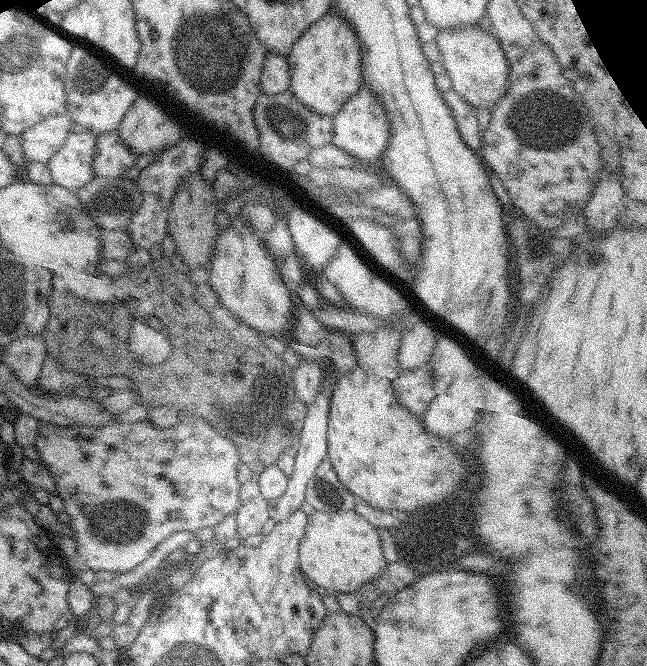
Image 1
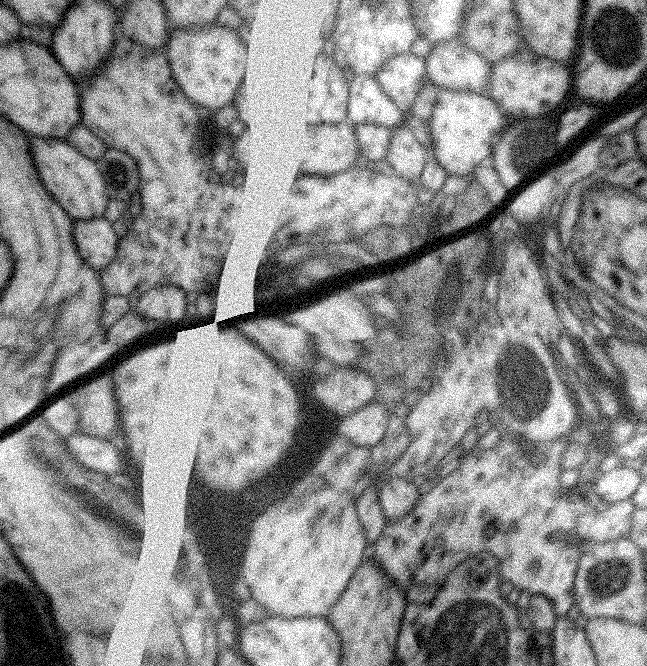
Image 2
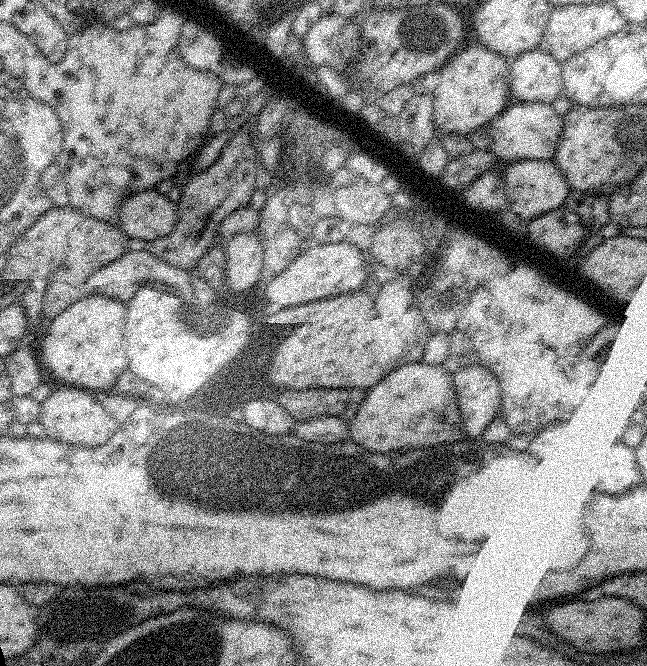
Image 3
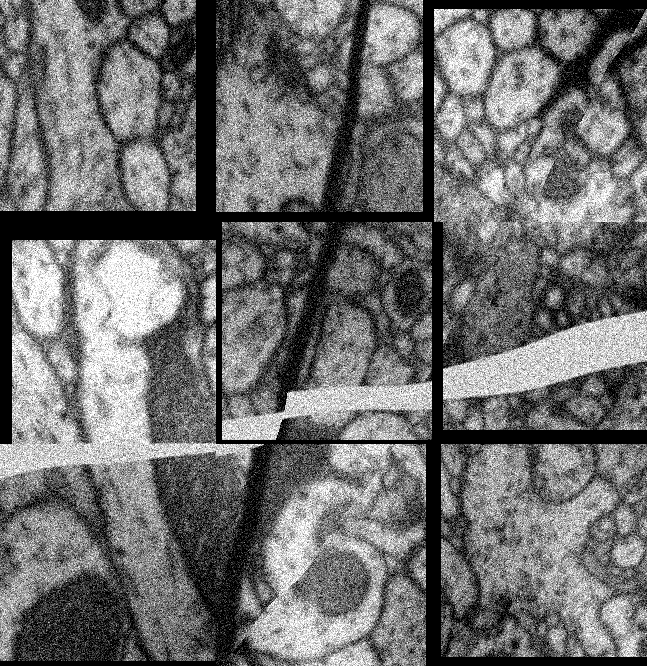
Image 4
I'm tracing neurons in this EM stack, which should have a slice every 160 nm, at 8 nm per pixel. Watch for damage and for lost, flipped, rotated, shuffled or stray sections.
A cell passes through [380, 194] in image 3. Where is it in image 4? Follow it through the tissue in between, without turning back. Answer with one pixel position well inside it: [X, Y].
[411, 291]

